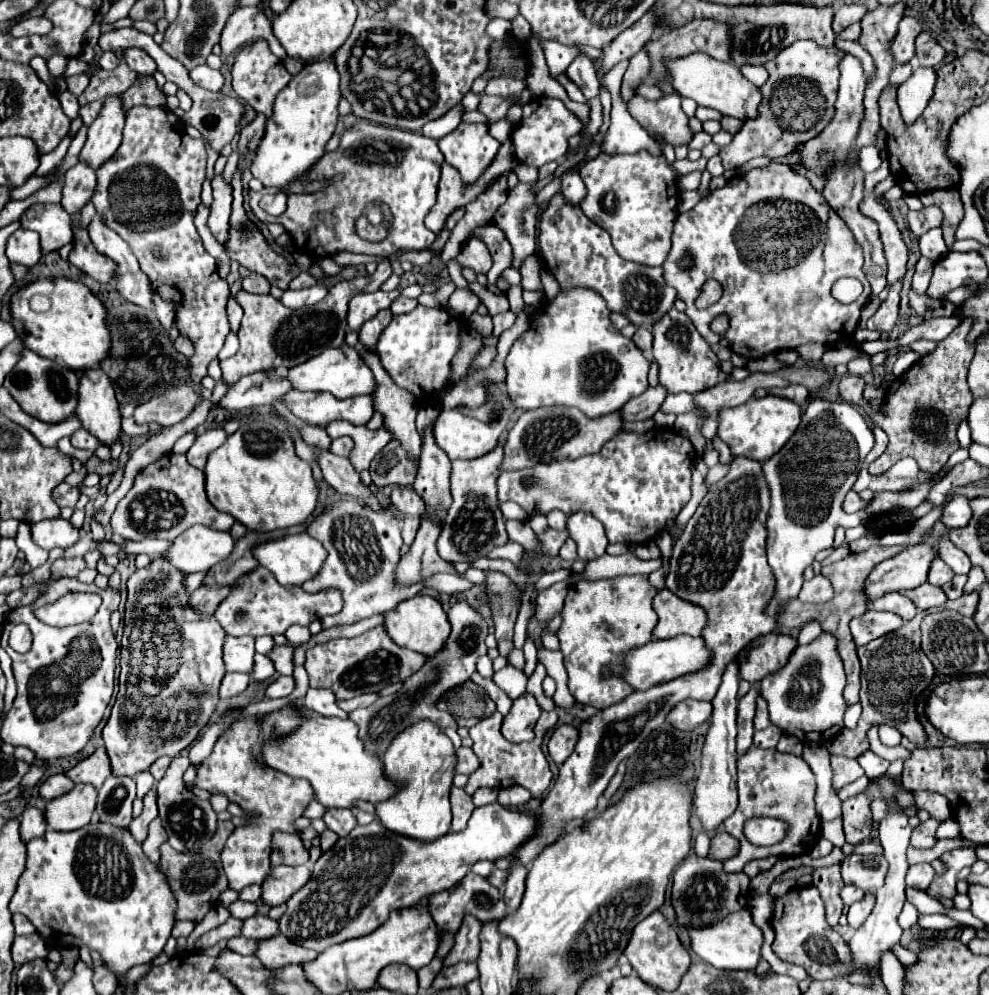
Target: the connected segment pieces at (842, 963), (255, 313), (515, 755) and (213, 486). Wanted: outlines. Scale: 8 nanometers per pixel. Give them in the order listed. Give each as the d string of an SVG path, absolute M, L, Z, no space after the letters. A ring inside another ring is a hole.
M815 885L793 887L789 893L777 897L773 901L771 927L775 931L773 953L781 961L801 965L813 979L831 979L849 967L849 947L825 921L823 901Z
M383 261L377 265L377 271L371 277L355 277L355 279L349 279L343 283L339 281L337 285L333 285L329 289L329 295L321 303L317 303L315 307L303 307L303 309L287 309L283 303L279 303L271 295L253 295L247 291L239 291L235 295L235 299L239 301L239 305L245 311L239 333L237 333L241 345L233 357L221 361L223 379L229 385L233 385L241 377L251 375L255 371L261 371L267 367L287 367L289 369L289 367L295 367L295 365L311 359L313 355L319 355L323 349L343 345L345 329L347 329L347 323L343 323L343 321L347 315L349 299L357 293L379 291L383 281L391 273L393 273L391 263Z
M545 711L537 725L535 725L535 737L533 741L527 741L527 743L509 743L503 735L501 735L501 719L503 715L501 713L495 713L483 721L479 721L475 727L469 729L469 735L473 739L473 751L477 753L477 757L481 759L481 767L469 777L469 783L465 787L465 791L469 795L473 795L477 789L481 787L495 787L495 789L501 789L501 787L511 787L511 785L521 785L525 787L531 797L543 797L551 785L551 779L553 779L553 773L549 769L549 763L547 763L547 757L543 755L543 749L541 749L541 743L543 743L543 735L545 731L549 731L551 727L555 727L557 723L557 713L555 711Z
M265 421L241 425L219 449L207 455L205 491L217 511L229 513L257 533L305 523L317 507L317 487L309 463L295 455L293 441L285 431Z

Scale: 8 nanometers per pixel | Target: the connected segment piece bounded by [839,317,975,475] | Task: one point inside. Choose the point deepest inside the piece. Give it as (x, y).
(923, 408)

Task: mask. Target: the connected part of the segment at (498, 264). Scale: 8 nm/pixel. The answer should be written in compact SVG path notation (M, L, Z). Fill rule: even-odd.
M495 225L479 227L479 229L473 231L473 235L479 235L485 241L485 245L489 247L491 255L493 255L493 267L489 269L487 279L489 279L491 285L495 285L497 277L511 265L509 261L513 261L513 249L511 249L505 233Z

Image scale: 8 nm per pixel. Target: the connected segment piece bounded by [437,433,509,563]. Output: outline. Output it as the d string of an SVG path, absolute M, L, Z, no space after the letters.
M503 433L503 439L499 439L495 451L489 451L479 459L453 461L453 473L451 473L453 505L447 515L447 525L443 527L437 541L439 555L445 561L459 563L459 561L473 561L485 557L493 547L499 547L509 539L497 499L497 477L501 473L505 437L507 433Z

